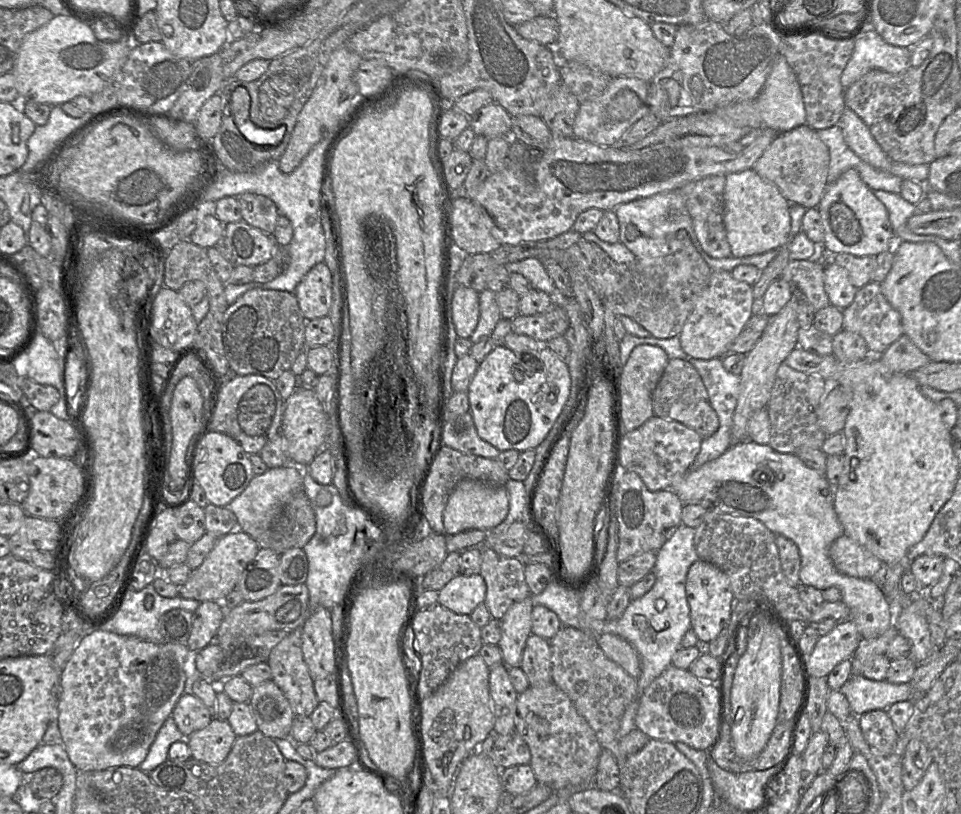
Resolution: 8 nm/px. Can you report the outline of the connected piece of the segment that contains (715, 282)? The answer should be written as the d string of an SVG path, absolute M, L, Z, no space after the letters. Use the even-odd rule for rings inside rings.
M712 271L709 284L699 295L679 334L682 350L696 359L710 360L717 357L722 358L728 353L729 346L737 338L747 321L756 311L758 311L758 302L755 302L753 287L750 284L736 280L731 272Z

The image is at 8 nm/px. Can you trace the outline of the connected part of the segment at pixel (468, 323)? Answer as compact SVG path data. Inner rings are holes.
M458 285L454 290L450 308L457 336L469 338L479 321L479 292L472 288Z

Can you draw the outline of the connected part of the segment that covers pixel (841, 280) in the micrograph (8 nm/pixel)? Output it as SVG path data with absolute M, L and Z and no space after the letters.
M831 258L824 266L824 289L831 305L843 310L854 300L857 288L851 283L847 270Z

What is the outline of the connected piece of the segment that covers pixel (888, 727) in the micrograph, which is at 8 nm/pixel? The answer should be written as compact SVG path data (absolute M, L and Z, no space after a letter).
M873 710L858 717L862 735L872 751L888 756L895 748L899 733L885 710Z

